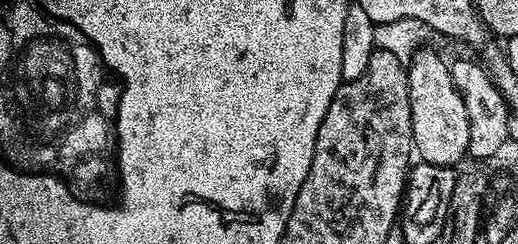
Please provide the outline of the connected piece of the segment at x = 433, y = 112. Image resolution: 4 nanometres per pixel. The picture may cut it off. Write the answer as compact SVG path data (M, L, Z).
M430 49L416 51L407 64L411 97L411 133L416 158L423 163L456 168L457 162L469 154L471 121L467 121L467 105L451 81L449 63Z

